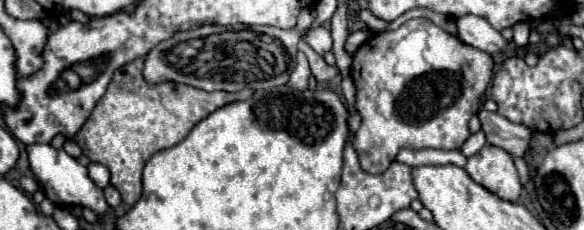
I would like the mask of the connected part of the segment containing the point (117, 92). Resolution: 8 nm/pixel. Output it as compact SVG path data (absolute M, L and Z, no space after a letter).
M137 58L121 66L113 74L109 90L93 108L81 132L73 136L73 140L81 146L83 154L91 162L99 162L109 168L111 184L121 192L123 202L129 206L135 204L141 196L141 174L151 154L179 144L199 120L207 118L217 108L253 96L253 90L249 88L231 94L221 90L205 92L193 86L173 84L173 82L149 86L145 84L141 70L143 70L143 58Z

